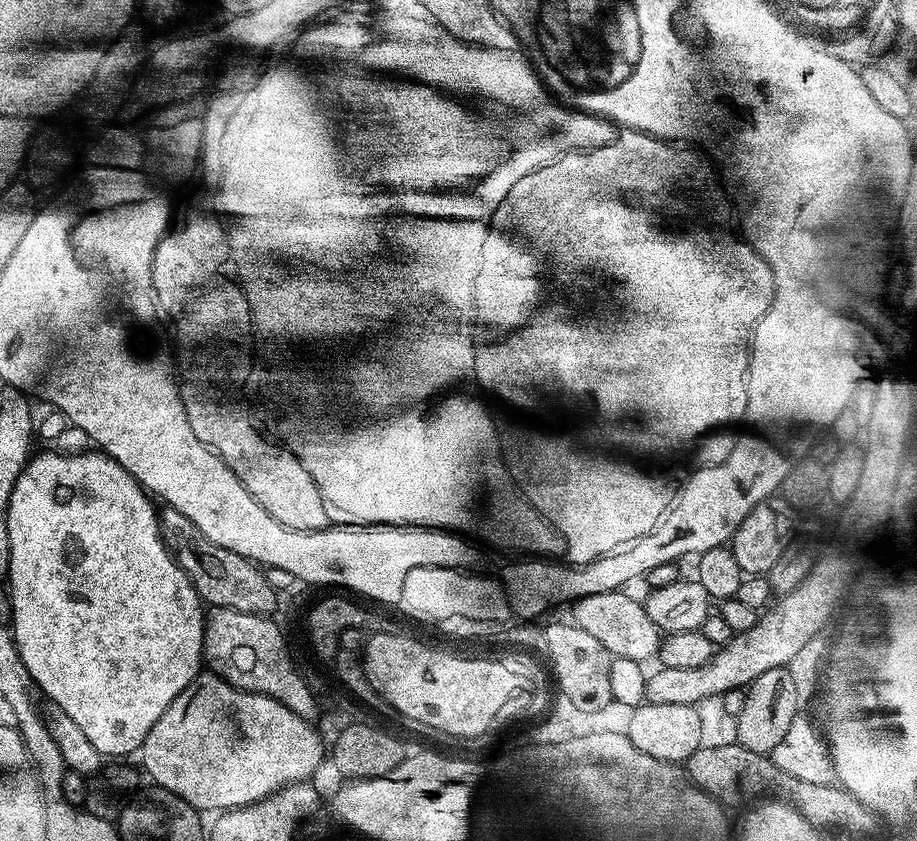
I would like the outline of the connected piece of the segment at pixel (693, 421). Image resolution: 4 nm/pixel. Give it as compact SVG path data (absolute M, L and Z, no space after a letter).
M619 131L612 139L610 146L588 154L570 154L566 158L560 158L550 167L544 167L538 171L532 171L506 198L502 198L502 206L494 213L494 222L490 222L490 230L484 239L484 249L480 259L478 278L474 286L474 298L472 299L472 353L474 354L474 366L476 367L476 381L478 390L482 394L482 406L486 410L486 418L490 422L490 430L494 430L494 438L498 438L502 450L502 462L506 466L506 474L510 482L516 488L521 498L528 503L539 516L562 538L567 559L572 562L596 560L599 556L607 556L609 552L627 545L639 536L644 536L648 530L659 524L660 520L670 509L672 503L678 498L678 494L690 482L694 474L703 472L709 468L716 468L727 458L734 442L738 438L738 430L744 421L744 412L748 409L748 369L750 367L750 353L753 339L764 323L764 317L768 314L768 307L772 301L772 279L767 270L754 258L747 248L741 246L732 230L732 211L726 202L726 198L718 190L714 182L714 174L702 158L692 149L683 149L679 146L655 141L654 138L645 137L633 131Z

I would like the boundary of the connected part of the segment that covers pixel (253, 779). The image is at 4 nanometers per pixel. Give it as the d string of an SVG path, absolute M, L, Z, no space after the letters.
M204 670L193 680L190 686L186 686L186 690L182 690L182 694L178 694L178 698L174 698L174 702L170 702L170 706L166 706L166 714L162 714L162 718L158 718L158 722L154 722L150 734L146 734L142 746L138 749L138 757L140 756L141 762L144 763L145 769L143 768L143 771L146 776L146 771L148 771L148 776L156 783L153 785L157 789L182 798L182 802L186 802L201 814L207 814L207 812L219 814L227 812L230 808L244 808L254 798L261 796L267 788L274 787L280 781L284 781L291 776L307 773L311 769L308 767L316 760L316 747L318 747L317 741L309 735L307 729L298 721L291 720L286 714L262 700L255 700L250 694L246 694L241 688L236 688L230 682L226 682L215 672Z

